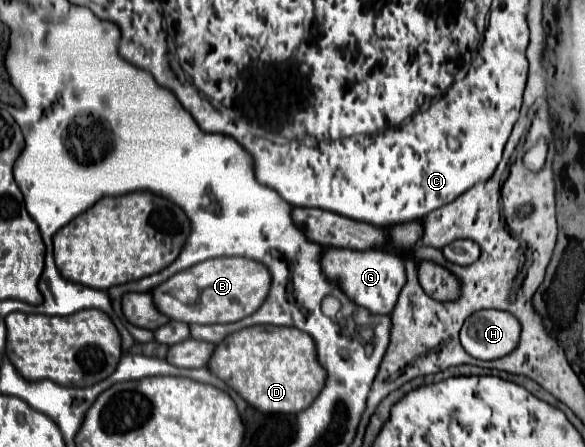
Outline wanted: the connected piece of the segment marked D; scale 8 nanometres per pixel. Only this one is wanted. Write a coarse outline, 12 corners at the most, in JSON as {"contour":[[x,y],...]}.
{"contour":[[256,325],[206,369],[260,413],[300,413],[326,373],[314,341]]}

